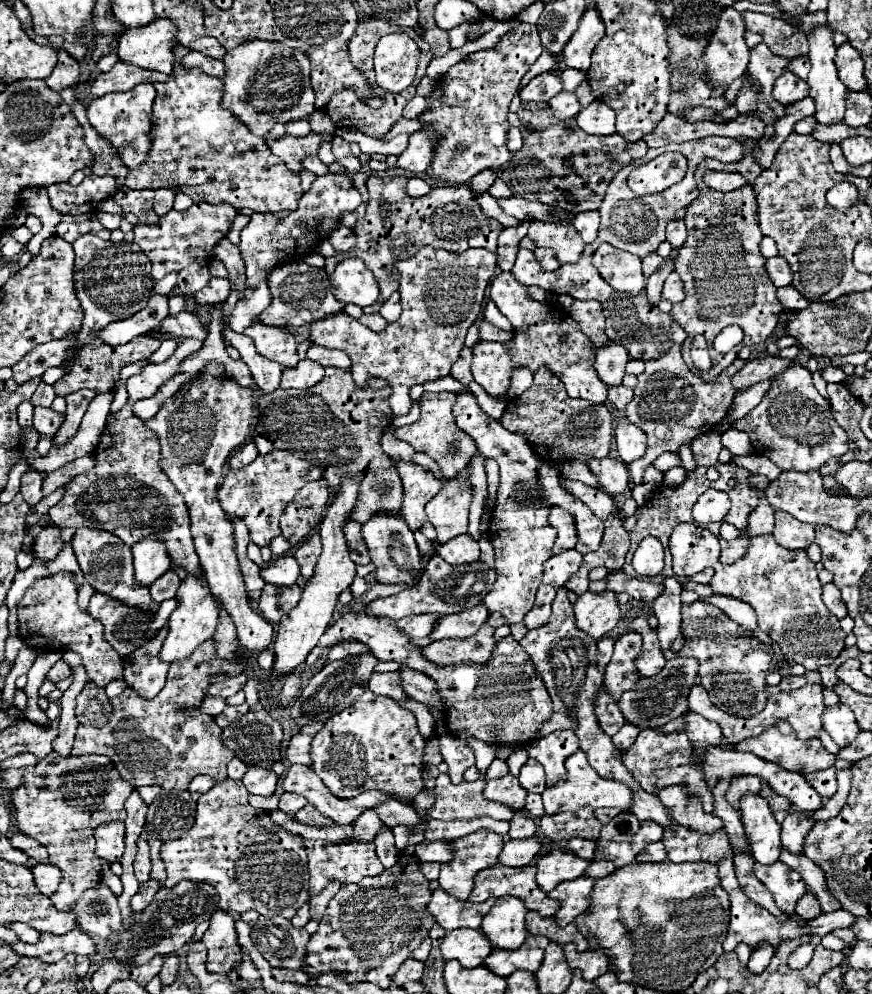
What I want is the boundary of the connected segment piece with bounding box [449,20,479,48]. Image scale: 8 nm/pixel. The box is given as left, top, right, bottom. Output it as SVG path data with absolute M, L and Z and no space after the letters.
M471 20L471 22L465 22L465 24L459 24L459 26L451 28L451 30L449 30L449 44L451 44L453 48L463 46L463 44L467 42L469 26L471 26L471 24L475 24L475 22L479 22L479 20Z

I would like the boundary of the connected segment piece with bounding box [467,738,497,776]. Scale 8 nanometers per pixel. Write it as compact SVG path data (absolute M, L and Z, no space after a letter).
M469 738L467 742L469 742L471 750L473 750L475 756L477 756L477 770L481 772L481 776L485 776L489 764L497 758L495 746L491 746L491 744L487 744L487 742L479 742L479 740L475 740L475 738Z

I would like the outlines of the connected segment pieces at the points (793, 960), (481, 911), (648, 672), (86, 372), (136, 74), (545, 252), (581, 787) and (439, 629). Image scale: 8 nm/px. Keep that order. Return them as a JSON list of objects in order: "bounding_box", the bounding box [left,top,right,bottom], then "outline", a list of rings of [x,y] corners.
[{"bounding_box":[788,936,821,969],"outline":[[[811,936],[808,944],[799,946],[788,958],[788,964],[792,969],[803,969],[813,957],[815,946],[821,941],[819,936]]]},{"bounding_box":[427,888,495,930],"outline":[[[443,888],[433,892],[431,902],[427,904],[427,912],[437,920],[443,930],[457,930],[457,928],[479,928],[483,916],[495,904],[495,898],[489,898],[483,904],[463,902],[449,896]]]},{"bounding_box":[633,617,665,676],"outline":[[[637,617],[633,621],[633,630],[643,636],[643,648],[641,648],[639,658],[635,660],[637,672],[639,676],[653,676],[665,666],[665,658],[661,654],[657,634],[655,630],[649,628],[647,619],[644,617]]]},{"bounding_box":[53,336,159,396],"outline":[[[139,336],[123,346],[103,346],[103,342],[93,342],[79,350],[79,354],[83,354],[83,362],[79,362],[79,366],[75,366],[75,370],[67,372],[59,382],[55,382],[53,388],[59,396],[67,396],[81,388],[91,388],[95,392],[113,390],[119,384],[119,370],[123,366],[127,366],[135,360],[141,360],[141,358],[149,358],[157,348],[159,348],[159,338],[155,338],[155,336]]]},{"bounding_box":[91,62,169,98],"outline":[[[117,62],[109,72],[103,72],[97,76],[97,80],[91,86],[93,98],[105,96],[109,92],[127,92],[137,84],[143,82],[165,82],[169,76],[149,70],[139,70],[135,66],[127,66],[123,62]]]},{"bounding_box":[535,248,561,270],"outline":[[[537,248],[537,250],[535,250],[535,256],[539,258],[543,270],[557,270],[557,268],[561,266],[561,264],[557,262],[557,258],[555,258],[555,252],[549,250],[549,248]]]},{"bounding_box":[541,750,633,814],"outline":[[[577,750],[575,754],[571,754],[565,760],[565,768],[567,768],[565,778],[559,778],[551,788],[545,788],[545,792],[541,794],[547,814],[575,812],[583,806],[591,806],[593,810],[601,808],[601,806],[615,806],[615,808],[627,810],[627,806],[631,804],[633,794],[627,790],[627,786],[623,786],[621,782],[611,782],[611,780],[599,778],[599,774],[595,774],[595,770],[589,766],[587,756],[583,754],[583,750]]]},{"bounding_box":[431,604,489,640],"outline":[[[479,604],[469,612],[463,614],[451,614],[451,616],[443,616],[439,620],[439,626],[435,626],[431,640],[441,640],[441,638],[467,638],[471,634],[475,634],[481,624],[485,624],[485,620],[489,618],[489,610]]]}]

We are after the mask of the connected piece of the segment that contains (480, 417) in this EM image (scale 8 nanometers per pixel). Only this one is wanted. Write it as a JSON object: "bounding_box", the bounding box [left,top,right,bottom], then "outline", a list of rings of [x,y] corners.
{"bounding_box":[453,390,557,622],"outline":[[[465,390],[457,394],[453,406],[453,416],[457,426],[467,432],[483,456],[495,458],[501,468],[501,482],[497,490],[497,506],[489,522],[489,540],[495,546],[495,572],[497,582],[493,590],[485,596],[485,606],[491,612],[501,612],[509,622],[521,622],[535,602],[535,592],[543,576],[543,564],[551,558],[551,548],[557,538],[555,530],[547,522],[549,506],[533,494],[541,494],[535,482],[535,466],[539,466],[539,456],[531,450],[523,436],[505,430],[497,420],[489,418],[477,404],[475,396]]]}

